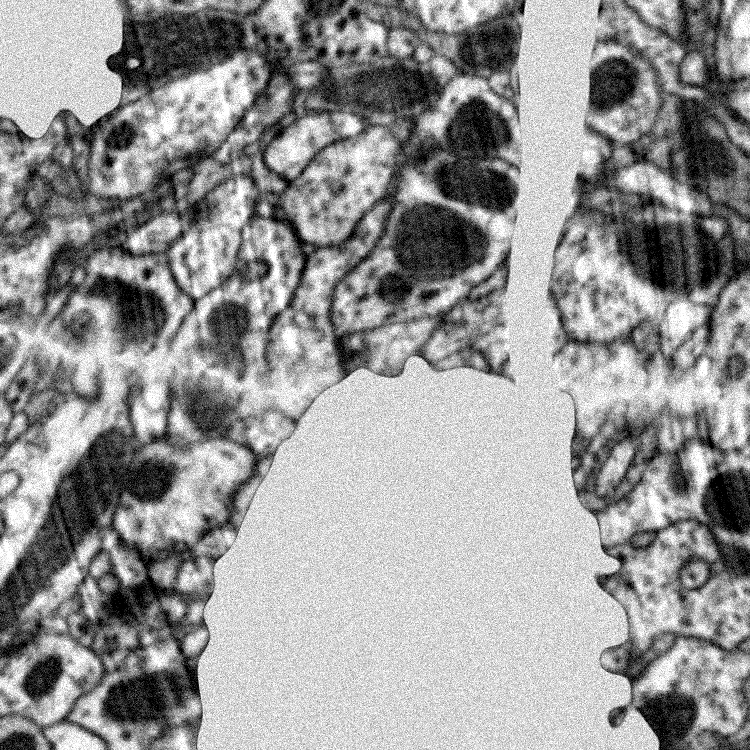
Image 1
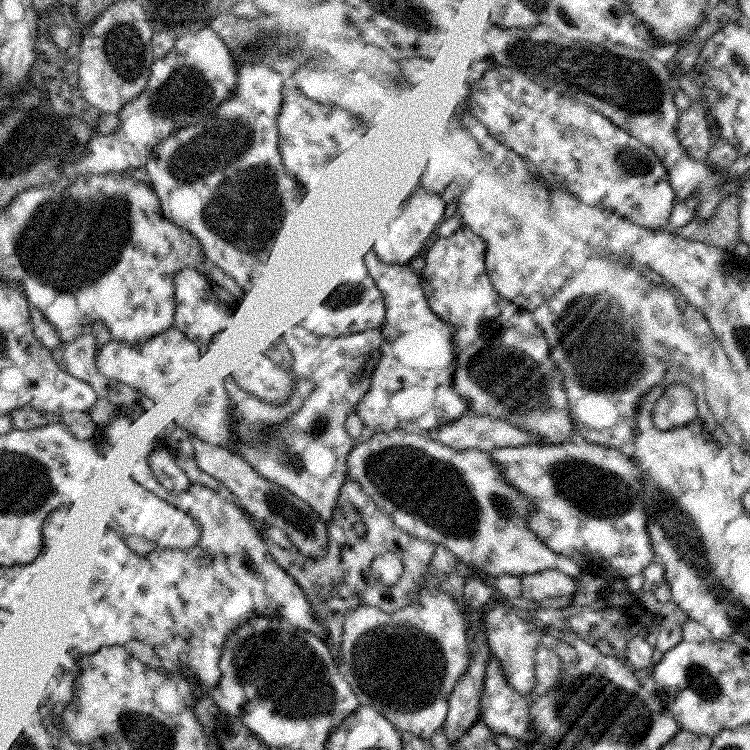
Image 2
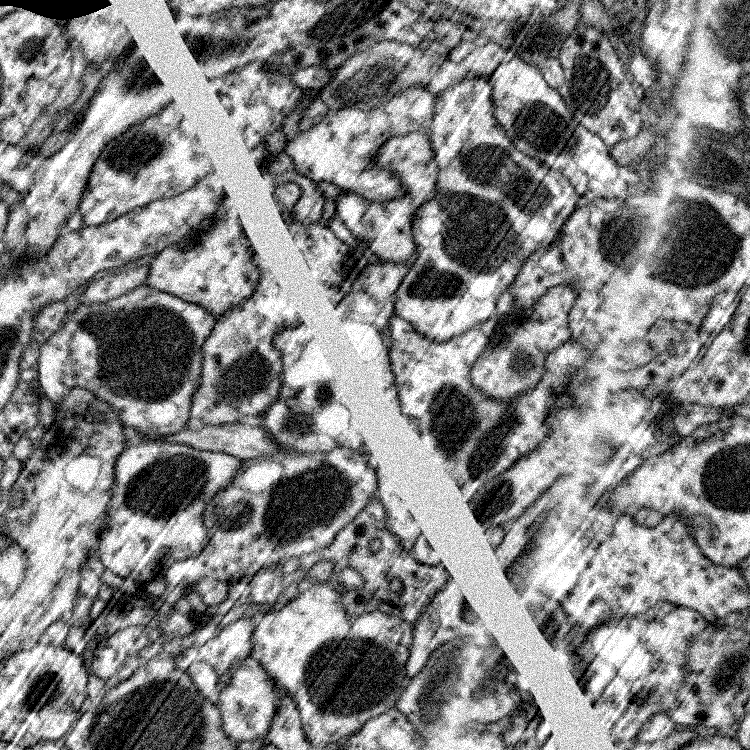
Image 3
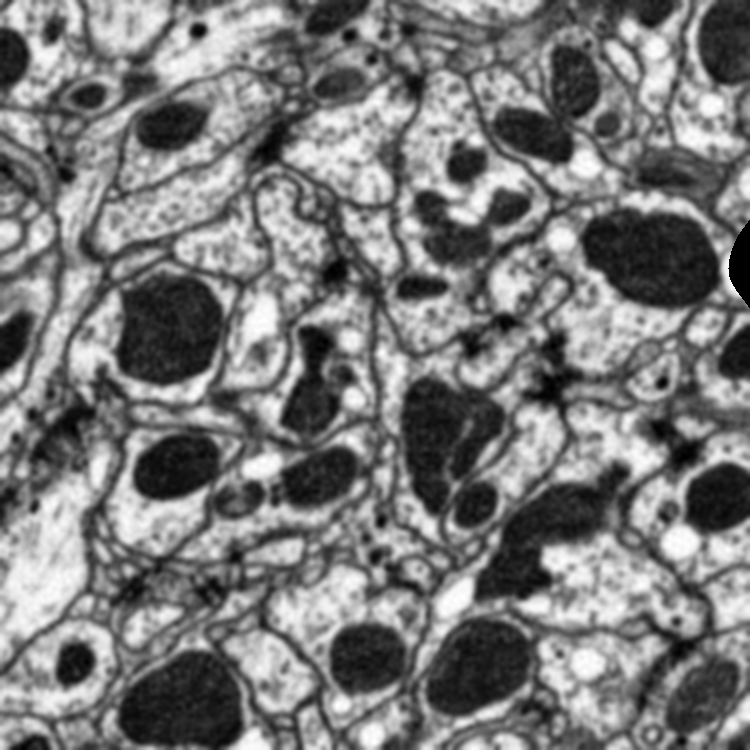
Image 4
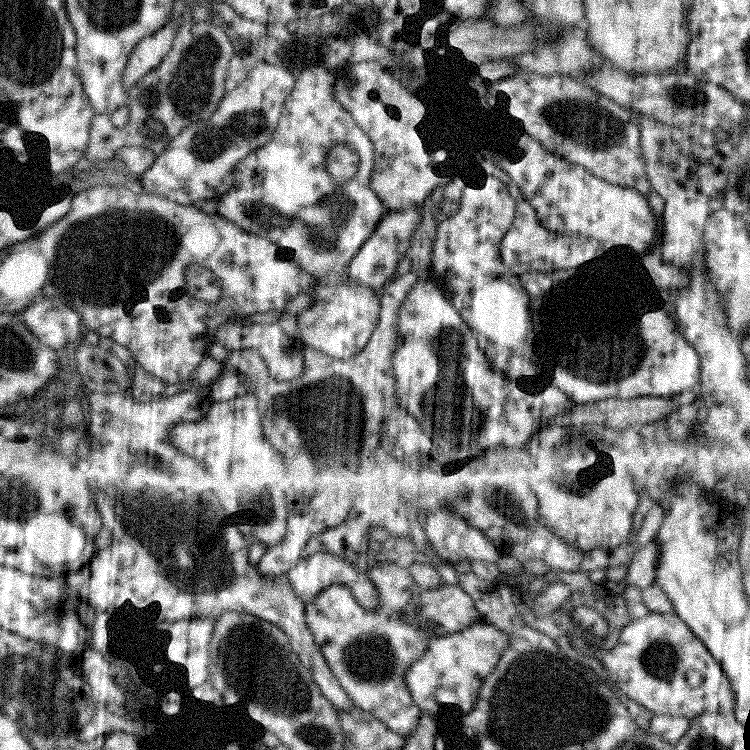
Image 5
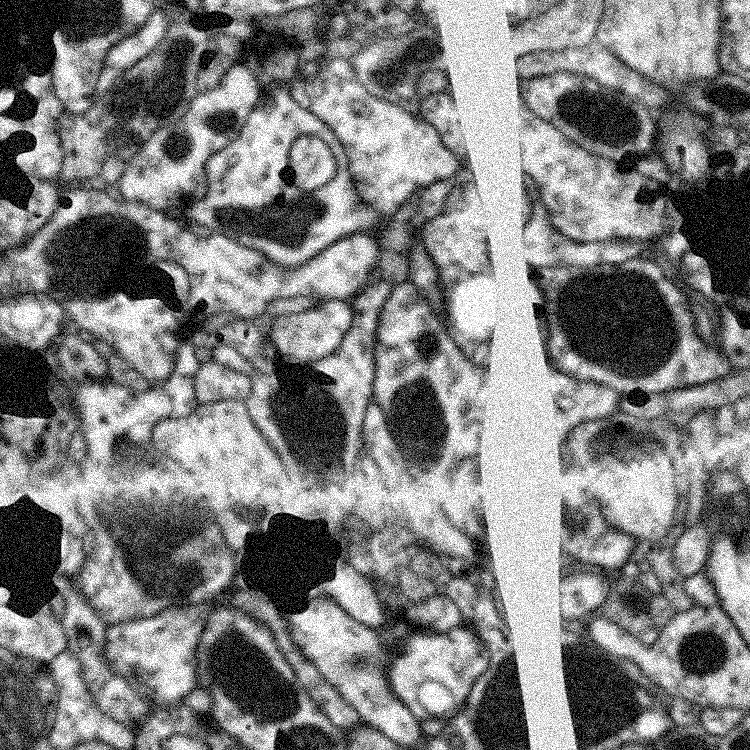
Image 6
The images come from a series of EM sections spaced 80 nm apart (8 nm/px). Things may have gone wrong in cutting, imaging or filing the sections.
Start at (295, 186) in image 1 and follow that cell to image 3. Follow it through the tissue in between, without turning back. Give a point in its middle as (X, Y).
(384, 228)

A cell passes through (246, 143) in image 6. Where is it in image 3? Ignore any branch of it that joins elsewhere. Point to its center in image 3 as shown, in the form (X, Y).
(491, 209)

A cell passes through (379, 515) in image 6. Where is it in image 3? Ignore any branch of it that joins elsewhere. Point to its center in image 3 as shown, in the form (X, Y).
(420, 583)

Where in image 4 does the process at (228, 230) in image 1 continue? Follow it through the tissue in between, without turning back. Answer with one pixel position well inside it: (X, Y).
(233, 247)

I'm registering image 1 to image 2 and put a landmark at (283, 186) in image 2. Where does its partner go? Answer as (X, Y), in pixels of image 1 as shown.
(389, 218)

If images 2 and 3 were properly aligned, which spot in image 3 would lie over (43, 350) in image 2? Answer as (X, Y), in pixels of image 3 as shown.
(715, 340)

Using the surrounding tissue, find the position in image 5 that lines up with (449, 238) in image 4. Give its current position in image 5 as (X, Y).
(314, 238)

